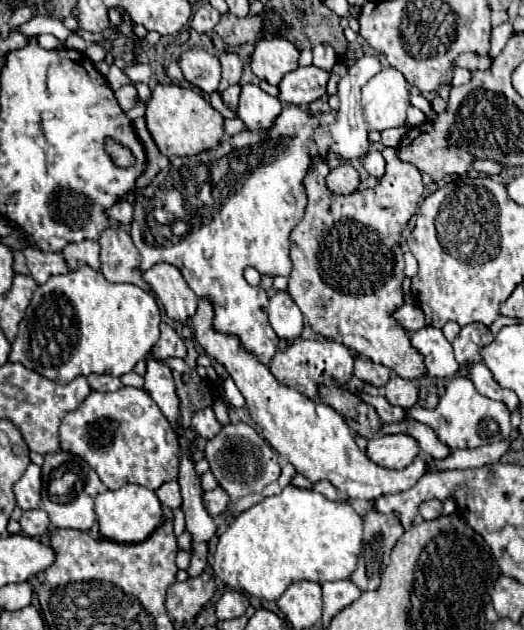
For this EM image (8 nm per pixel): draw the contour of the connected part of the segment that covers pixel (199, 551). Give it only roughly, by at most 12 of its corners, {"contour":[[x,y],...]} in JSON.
{"contour":[[194,543],[190,549],[188,575],[206,569],[208,543]]}

